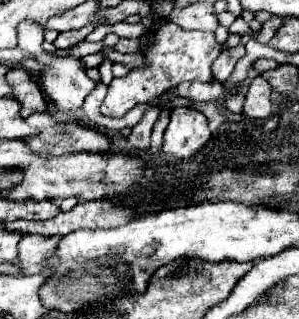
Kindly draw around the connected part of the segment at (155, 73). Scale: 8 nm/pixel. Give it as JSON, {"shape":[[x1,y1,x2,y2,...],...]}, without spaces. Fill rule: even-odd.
{"shape":[[163,20,157,28,153,28,153,34,155,44,145,52,145,58,149,58,149,66,135,68,127,72,123,78,113,78,113,82,109,84,109,92,101,104,101,114,121,118,133,106,149,102,185,80,209,82,213,78,211,64,221,54,221,46,217,44,213,32,189,32,173,24,171,20]]}

